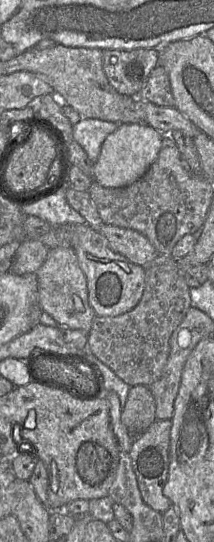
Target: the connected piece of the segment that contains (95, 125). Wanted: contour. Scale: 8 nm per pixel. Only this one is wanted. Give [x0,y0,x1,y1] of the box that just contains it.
[72,118,119,163]

